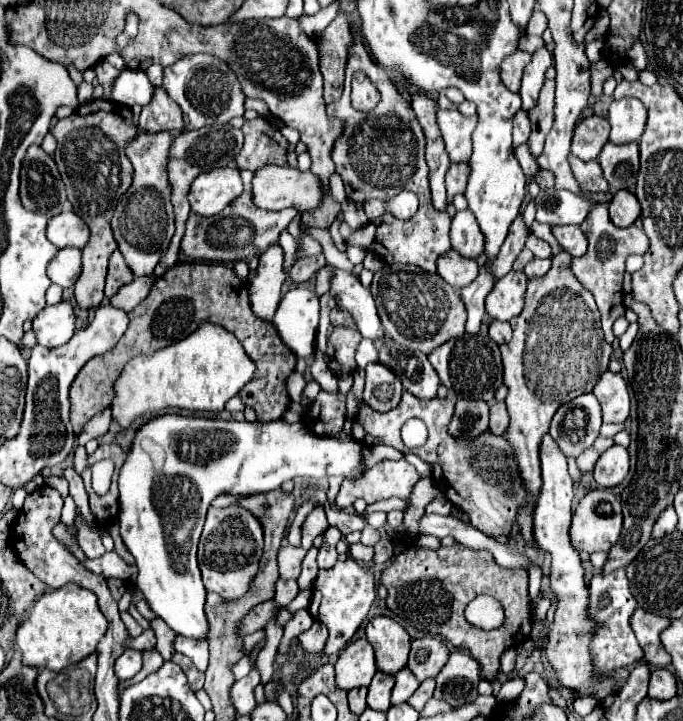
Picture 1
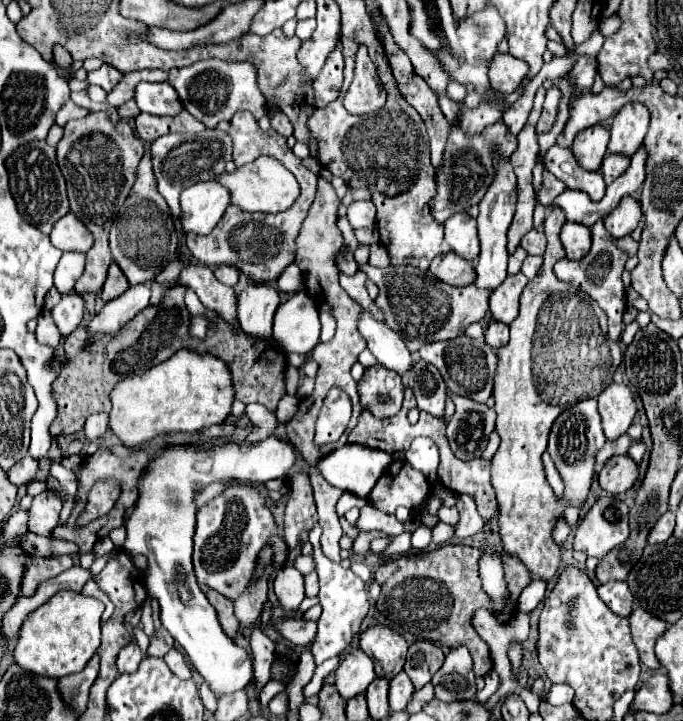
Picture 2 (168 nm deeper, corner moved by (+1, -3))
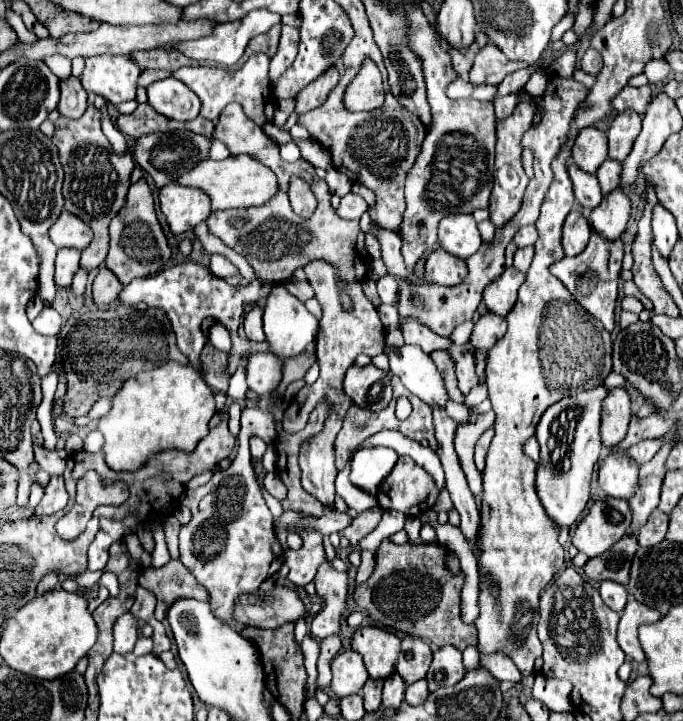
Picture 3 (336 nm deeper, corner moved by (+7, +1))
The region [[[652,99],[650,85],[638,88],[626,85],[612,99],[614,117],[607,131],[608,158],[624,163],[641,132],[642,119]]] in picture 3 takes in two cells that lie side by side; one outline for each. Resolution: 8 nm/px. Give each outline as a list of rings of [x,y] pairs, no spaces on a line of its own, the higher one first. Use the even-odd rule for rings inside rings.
[[[650,85],[640,86],[624,86],[622,91],[612,99],[614,114],[633,110],[639,116],[644,117],[648,105],[652,102],[653,93]]]
[[[631,109],[614,114],[610,129],[607,131],[608,158],[624,163],[632,150],[634,141],[641,132],[642,119],[643,117]]]

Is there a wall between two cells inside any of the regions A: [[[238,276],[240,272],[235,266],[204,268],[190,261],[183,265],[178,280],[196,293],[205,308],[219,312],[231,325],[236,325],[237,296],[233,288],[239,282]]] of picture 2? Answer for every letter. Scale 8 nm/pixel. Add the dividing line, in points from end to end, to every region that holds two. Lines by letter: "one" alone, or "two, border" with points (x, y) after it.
A: two, border (213, 268), (213, 274), (232, 289)

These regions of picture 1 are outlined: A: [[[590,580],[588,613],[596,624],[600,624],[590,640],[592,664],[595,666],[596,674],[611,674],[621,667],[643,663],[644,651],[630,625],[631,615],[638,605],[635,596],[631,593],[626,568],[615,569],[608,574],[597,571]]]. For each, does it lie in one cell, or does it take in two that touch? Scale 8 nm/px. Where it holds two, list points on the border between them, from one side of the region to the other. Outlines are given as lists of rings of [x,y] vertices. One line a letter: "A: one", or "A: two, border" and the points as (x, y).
A: one

